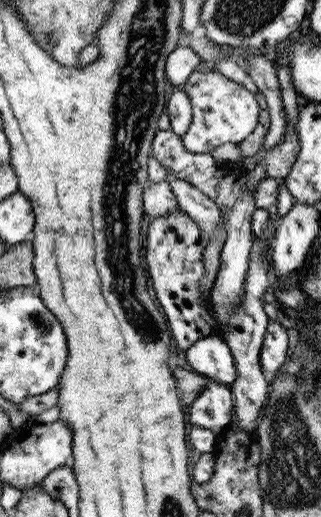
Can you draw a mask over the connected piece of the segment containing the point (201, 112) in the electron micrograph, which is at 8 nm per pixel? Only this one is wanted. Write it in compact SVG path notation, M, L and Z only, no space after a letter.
M210 66L194 70L182 88L192 105L191 125L182 135L182 144L187 151L209 154L221 144L238 144L257 127L261 109L255 94Z

